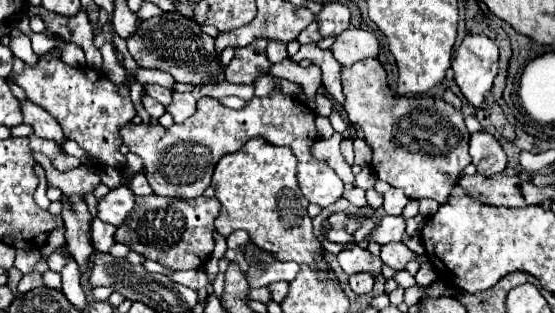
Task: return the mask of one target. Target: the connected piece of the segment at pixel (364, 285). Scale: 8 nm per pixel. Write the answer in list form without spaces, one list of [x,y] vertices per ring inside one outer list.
[[[349,278],[349,286],[355,294],[363,296],[363,294],[369,294],[371,288],[373,288],[373,278]]]

